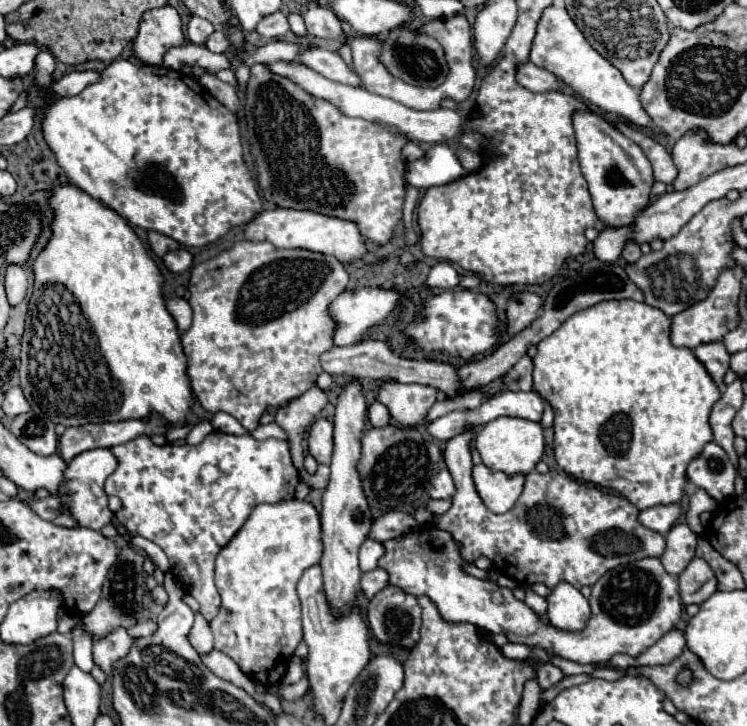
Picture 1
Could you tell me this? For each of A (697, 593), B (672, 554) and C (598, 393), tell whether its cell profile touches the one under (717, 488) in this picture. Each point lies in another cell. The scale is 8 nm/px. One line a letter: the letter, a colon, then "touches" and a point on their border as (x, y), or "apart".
A: apart
B: apart
C: touches (692, 459)

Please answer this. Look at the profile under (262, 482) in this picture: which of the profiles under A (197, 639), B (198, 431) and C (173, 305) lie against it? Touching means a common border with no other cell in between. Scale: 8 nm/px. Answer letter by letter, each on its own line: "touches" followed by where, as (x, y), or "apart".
A: touches (203, 616)
B: touches (197, 443)
C: apart

